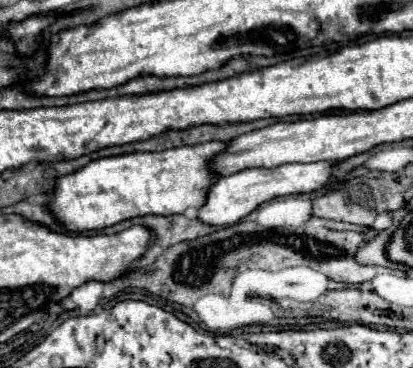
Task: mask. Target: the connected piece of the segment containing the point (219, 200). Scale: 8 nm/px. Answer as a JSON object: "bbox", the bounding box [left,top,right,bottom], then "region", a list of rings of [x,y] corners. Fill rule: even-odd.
{"bbox":[198,162,334,226],"region":[[[314,162],[314,164],[284,164],[280,168],[248,168],[242,172],[236,172],[232,176],[220,176],[208,190],[206,202],[198,208],[198,220],[210,226],[230,226],[240,222],[244,216],[248,216],[256,206],[262,202],[290,196],[290,194],[302,194],[302,192],[314,192],[324,186],[324,182],[334,172],[334,162]]]}

